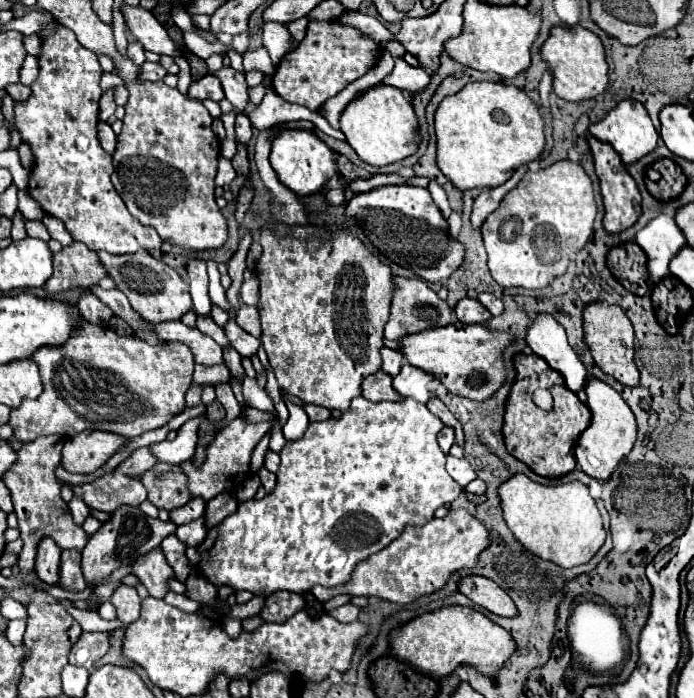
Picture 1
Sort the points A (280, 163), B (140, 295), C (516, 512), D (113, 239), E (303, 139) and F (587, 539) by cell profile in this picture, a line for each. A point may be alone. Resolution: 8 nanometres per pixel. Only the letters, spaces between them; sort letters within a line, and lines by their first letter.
A E
B
C F
D

